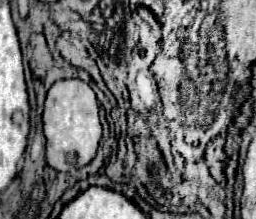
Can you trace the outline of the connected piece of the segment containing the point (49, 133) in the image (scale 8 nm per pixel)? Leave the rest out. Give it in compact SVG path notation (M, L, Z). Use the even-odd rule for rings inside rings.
M67 79L57 81L45 101L43 131L47 137L47 165L57 171L77 171L97 155L103 127L99 121L99 105L95 95L67 95Z

